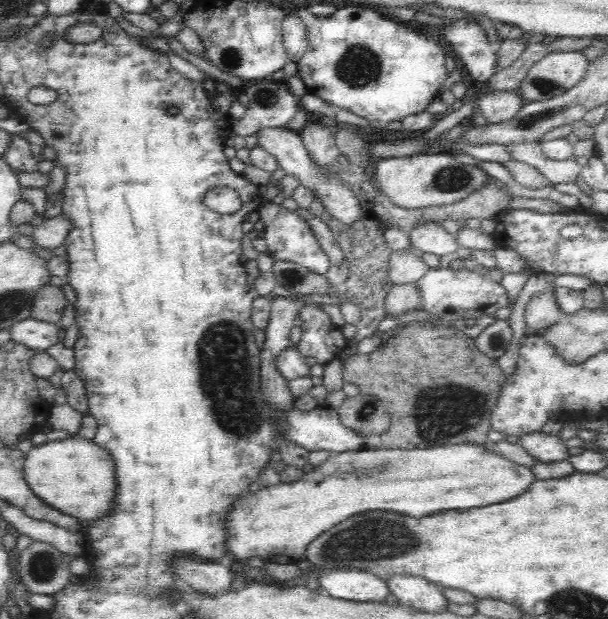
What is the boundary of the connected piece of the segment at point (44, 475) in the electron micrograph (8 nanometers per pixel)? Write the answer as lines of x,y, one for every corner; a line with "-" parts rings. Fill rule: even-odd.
80,435
33,447
26,453
23,478
47,506
73,518
93,523
115,509
115,461
93,440

